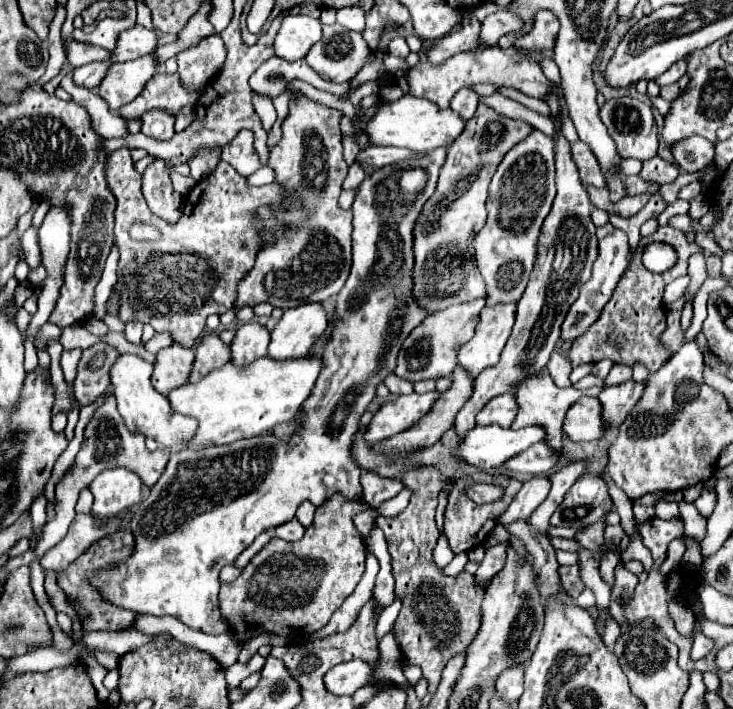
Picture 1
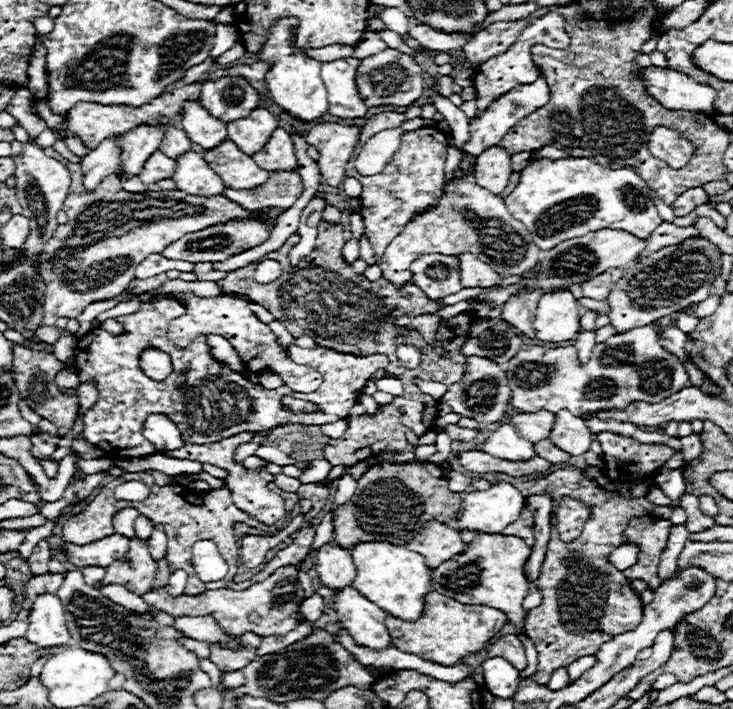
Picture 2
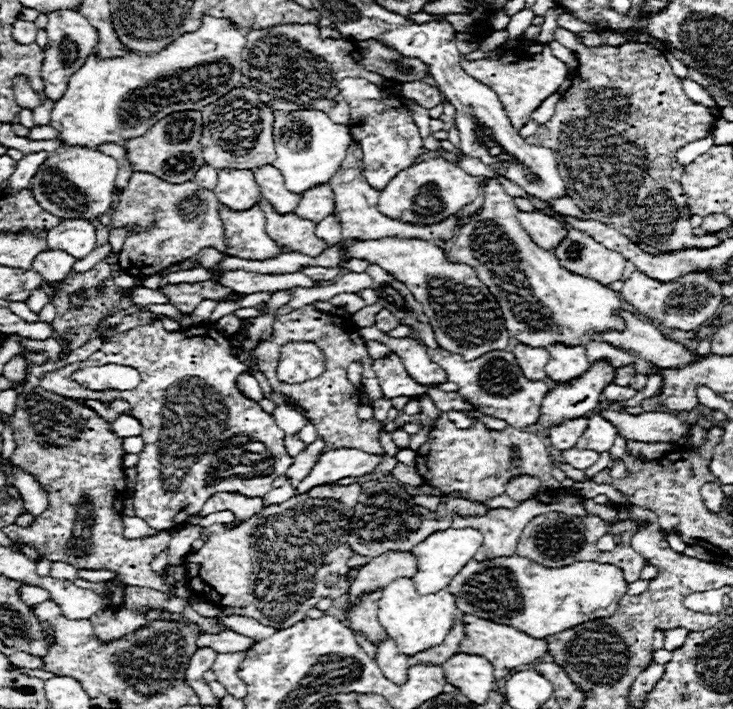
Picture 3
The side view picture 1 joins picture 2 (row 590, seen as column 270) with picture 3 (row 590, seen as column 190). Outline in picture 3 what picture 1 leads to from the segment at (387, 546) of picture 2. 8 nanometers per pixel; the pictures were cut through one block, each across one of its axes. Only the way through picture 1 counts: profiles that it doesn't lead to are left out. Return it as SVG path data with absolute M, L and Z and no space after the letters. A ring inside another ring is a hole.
M398 578L398 580L394 580L392 584L388 584L382 590L382 598L378 600L378 620L382 622L386 634L396 642L396 646L398 646L398 650L402 654L416 654L416 652L428 650L430 646L438 646L446 638L446 634L452 630L452 626L456 624L458 616L460 616L460 610L456 608L454 596L448 590L438 590L434 594L420 596L416 592L416 586L414 586L412 578Z

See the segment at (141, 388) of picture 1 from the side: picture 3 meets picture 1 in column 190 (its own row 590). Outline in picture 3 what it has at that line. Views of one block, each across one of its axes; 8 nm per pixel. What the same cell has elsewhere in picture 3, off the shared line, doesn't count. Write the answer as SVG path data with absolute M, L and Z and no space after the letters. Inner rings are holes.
M448 528L430 534L424 542L416 544L410 552L418 558L418 572L412 576L414 586L418 586L418 594L430 594L430 590L442 590L450 584L450 580L474 558L478 548L482 546L484 536L476 528Z

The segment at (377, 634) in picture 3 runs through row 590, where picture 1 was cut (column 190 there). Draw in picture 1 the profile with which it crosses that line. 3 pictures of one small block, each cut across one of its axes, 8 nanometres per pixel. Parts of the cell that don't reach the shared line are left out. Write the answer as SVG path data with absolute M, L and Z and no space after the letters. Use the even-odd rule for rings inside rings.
M216 332L204 334L196 344L196 358L192 364L190 382L198 382L198 378L206 376L210 370L224 366L230 360L230 346L226 346Z

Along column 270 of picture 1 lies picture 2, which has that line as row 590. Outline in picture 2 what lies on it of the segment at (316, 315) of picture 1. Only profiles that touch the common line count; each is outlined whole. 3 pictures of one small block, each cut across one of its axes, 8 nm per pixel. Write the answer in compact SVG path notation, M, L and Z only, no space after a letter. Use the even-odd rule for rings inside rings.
M354 586L332 592L332 608L336 618L344 622L344 628L358 644L370 650L390 648L390 636L384 626L386 612L364 598Z

